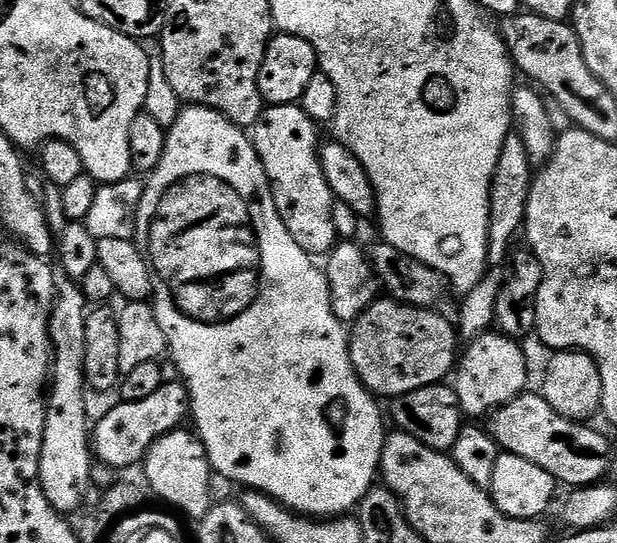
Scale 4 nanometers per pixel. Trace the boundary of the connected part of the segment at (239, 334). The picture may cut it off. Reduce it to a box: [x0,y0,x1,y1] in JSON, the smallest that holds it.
[137,104,387,518]

